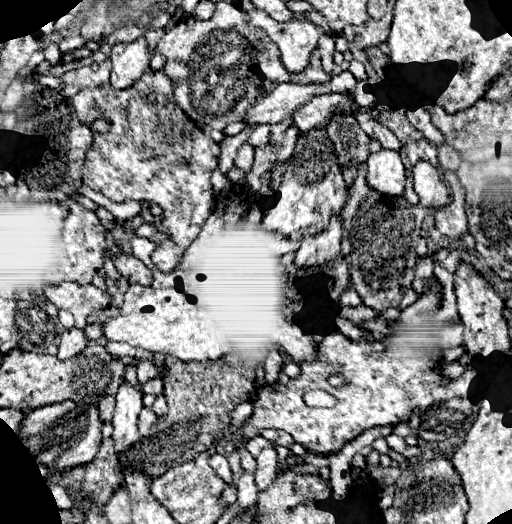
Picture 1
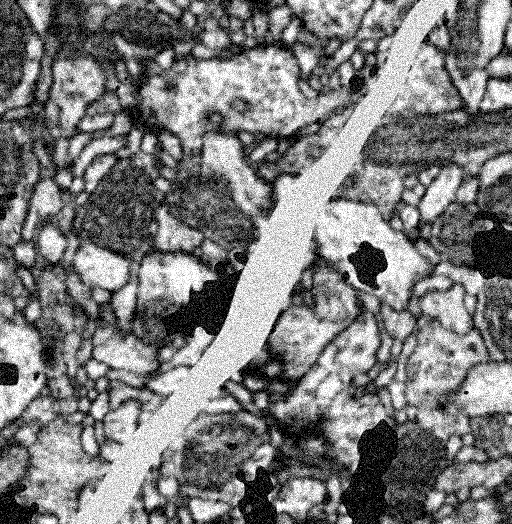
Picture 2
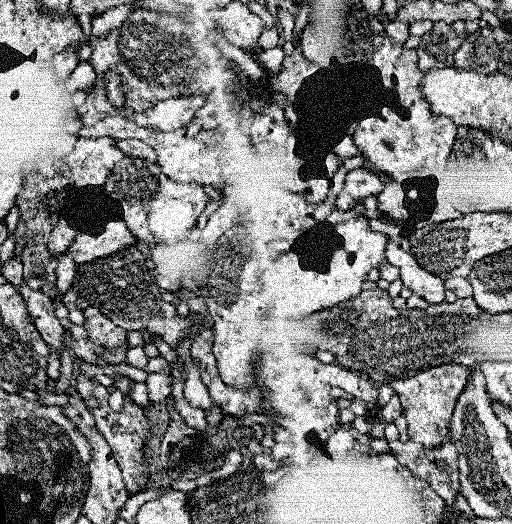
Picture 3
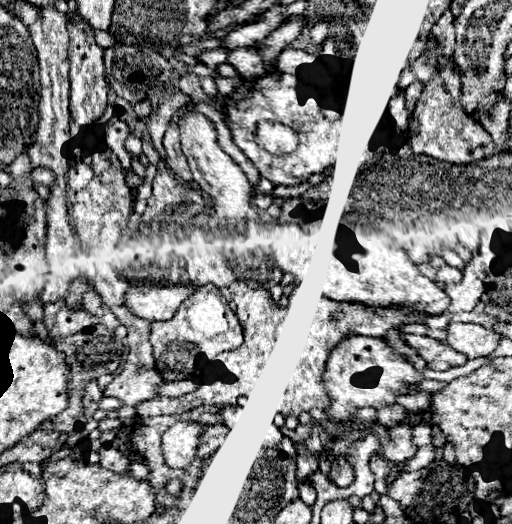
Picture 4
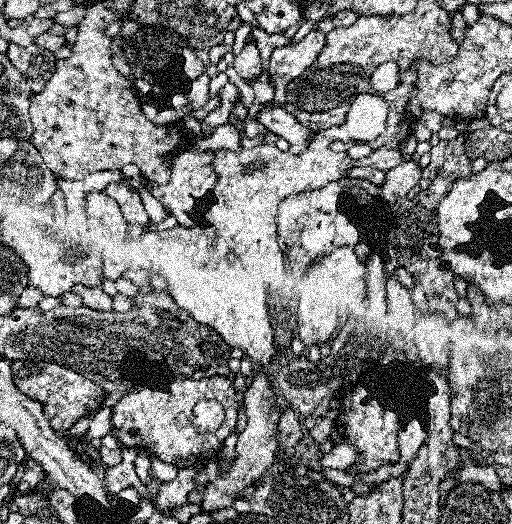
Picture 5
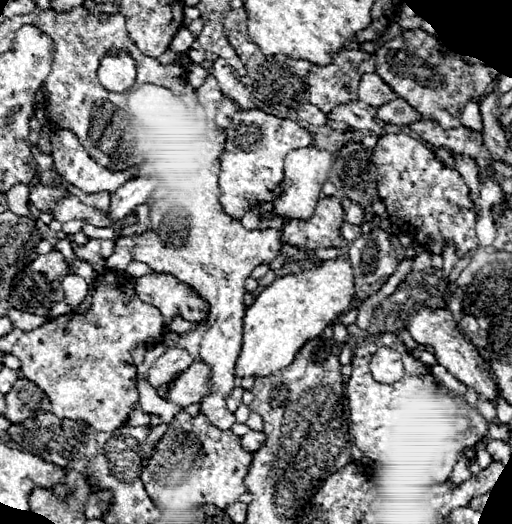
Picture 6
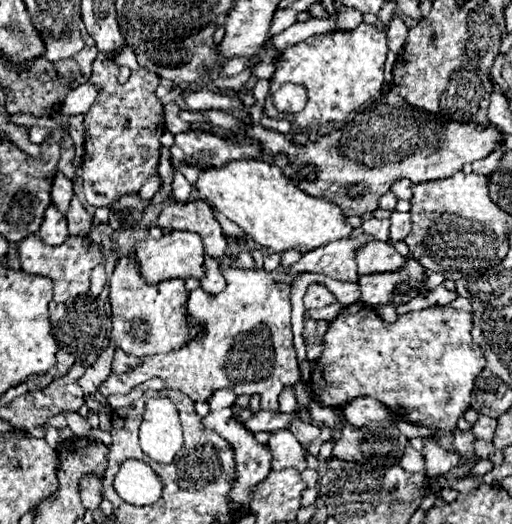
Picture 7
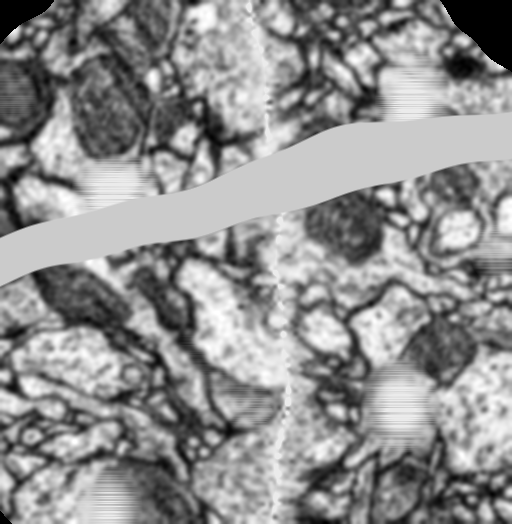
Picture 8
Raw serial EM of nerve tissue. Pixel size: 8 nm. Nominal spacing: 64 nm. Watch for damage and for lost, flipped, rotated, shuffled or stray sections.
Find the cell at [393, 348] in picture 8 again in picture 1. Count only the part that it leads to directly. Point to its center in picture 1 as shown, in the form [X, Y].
[310, 191]

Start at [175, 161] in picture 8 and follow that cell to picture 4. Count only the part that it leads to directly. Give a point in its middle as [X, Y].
[474, 341]

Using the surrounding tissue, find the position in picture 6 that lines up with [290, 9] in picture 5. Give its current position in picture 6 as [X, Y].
[18, 145]

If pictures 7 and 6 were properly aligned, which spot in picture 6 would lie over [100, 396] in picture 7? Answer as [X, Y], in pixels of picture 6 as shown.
[206, 68]

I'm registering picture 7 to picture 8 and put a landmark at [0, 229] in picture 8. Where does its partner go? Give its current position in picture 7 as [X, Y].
[447, 104]

